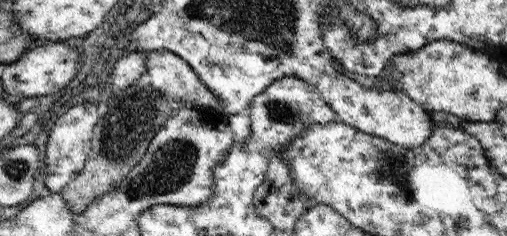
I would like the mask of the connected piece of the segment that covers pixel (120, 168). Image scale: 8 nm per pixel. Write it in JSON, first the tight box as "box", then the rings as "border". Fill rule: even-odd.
{"box":[60,72,187,215],"border":[[[145,72],[132,86],[123,89],[118,94],[113,103],[114,106],[109,108],[108,114],[93,128],[93,140],[84,168],[76,178],[68,181],[60,192],[65,200],[66,210],[70,214],[80,215],[96,198],[108,192],[114,192],[120,181],[128,176],[137,162],[140,162],[156,131],[176,109],[187,106],[171,98],[164,98],[150,84]]]}

